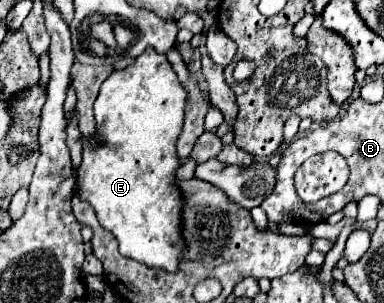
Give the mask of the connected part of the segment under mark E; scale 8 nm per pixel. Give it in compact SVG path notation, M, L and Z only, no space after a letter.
M152 48L144 50L130 66L114 70L114 74L108 76L100 86L100 94L94 102L98 142L94 144L90 138L80 136L82 162L74 170L78 198L88 202L94 208L100 226L116 236L120 254L166 272L176 272L184 254L188 252L188 242L182 230L184 194L180 194L176 184L176 170L180 168L176 142L184 126L186 102L188 94L172 70L168 58Z

